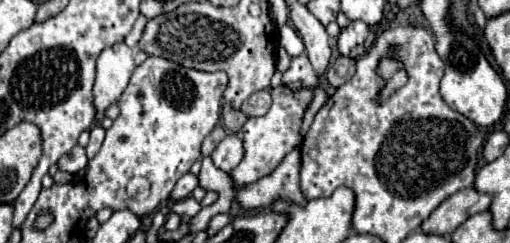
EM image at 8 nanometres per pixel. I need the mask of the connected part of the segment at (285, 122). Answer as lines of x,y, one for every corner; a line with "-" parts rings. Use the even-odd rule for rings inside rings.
284,85
272,89
272,107
266,115
262,117
250,117
244,127
242,127
242,135
244,135
244,159
240,161
240,165
230,173
236,187
246,187
254,181
258,181
260,177
268,175
270,171
274,171
274,167
280,165
280,161
302,143
302,137
298,133
300,129
300,119
304,115
304,111
308,109
308,103
312,101
312,89
298,89
292,91

